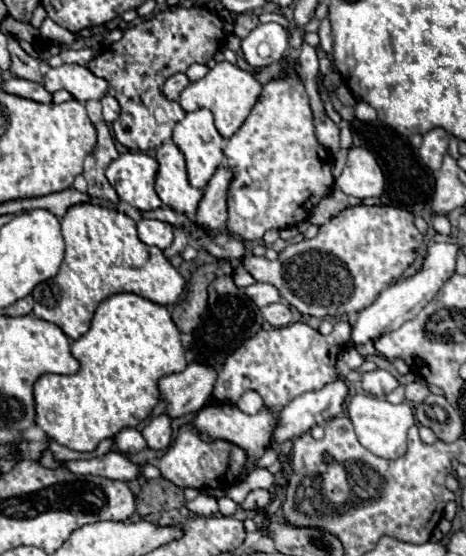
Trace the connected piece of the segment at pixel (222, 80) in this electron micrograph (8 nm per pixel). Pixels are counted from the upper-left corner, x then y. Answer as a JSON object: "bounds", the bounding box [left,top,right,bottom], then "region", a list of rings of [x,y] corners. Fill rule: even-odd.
{"bounds":[179,61,263,139],"region":[[[221,61],[203,79],[193,81],[183,89],[183,93],[179,97],[179,105],[183,107],[183,111],[195,111],[201,107],[209,109],[215,117],[217,131],[225,139],[229,139],[237,131],[237,127],[241,127],[241,123],[247,119],[261,89],[263,89],[263,85],[249,71],[243,71],[229,61]]]}

